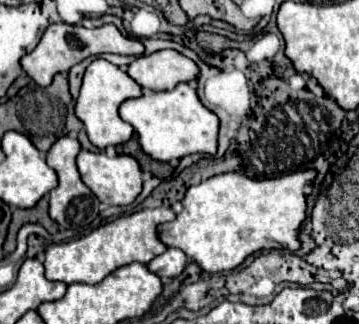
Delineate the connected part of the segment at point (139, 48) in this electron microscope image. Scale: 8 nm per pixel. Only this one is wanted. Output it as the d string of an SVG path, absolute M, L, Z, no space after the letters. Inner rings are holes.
M50 24L48 30L44 32L42 40L38 42L38 46L26 54L20 64L24 68L24 72L38 84L38 86L48 86L54 78L54 74L58 72L68 72L74 64L82 62L88 56L98 56L104 52L114 52L114 54L126 54L126 56L142 56L144 54L144 46L138 38L128 38L122 36L120 30L114 24L104 24L100 28L82 28L82 26L72 26L72 24Z

